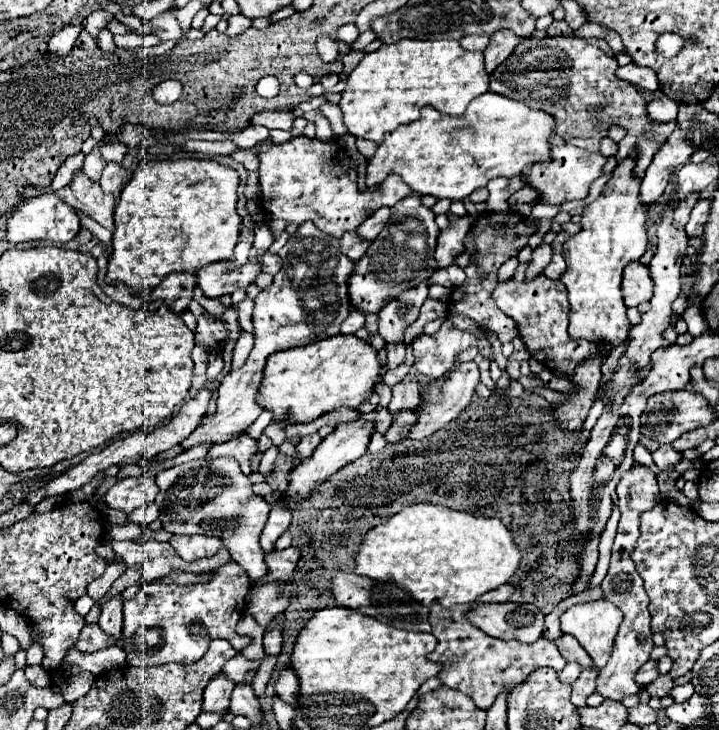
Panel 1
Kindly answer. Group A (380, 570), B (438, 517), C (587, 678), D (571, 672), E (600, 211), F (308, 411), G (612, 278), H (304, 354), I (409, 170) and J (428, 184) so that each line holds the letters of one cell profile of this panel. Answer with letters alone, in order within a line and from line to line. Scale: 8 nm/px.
A B
C
D
E G
F H
I J

